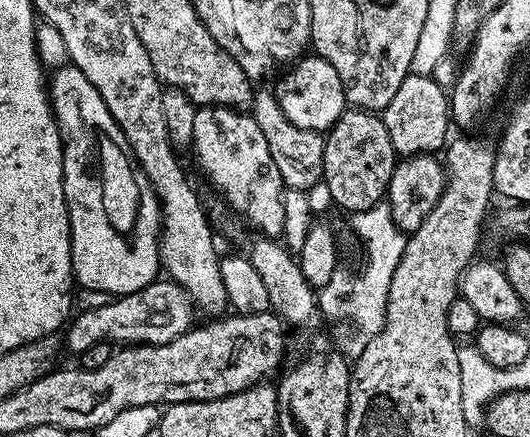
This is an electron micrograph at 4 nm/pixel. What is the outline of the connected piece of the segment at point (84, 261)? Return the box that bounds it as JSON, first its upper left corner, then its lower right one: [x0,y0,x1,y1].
[48,65,161,297]

